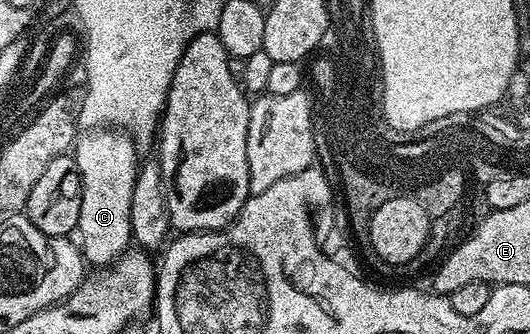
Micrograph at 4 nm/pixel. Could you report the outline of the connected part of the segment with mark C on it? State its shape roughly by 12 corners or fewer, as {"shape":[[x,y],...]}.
{"shape":[[96,127],[74,146],[89,266],[129,248],[138,146]]}

